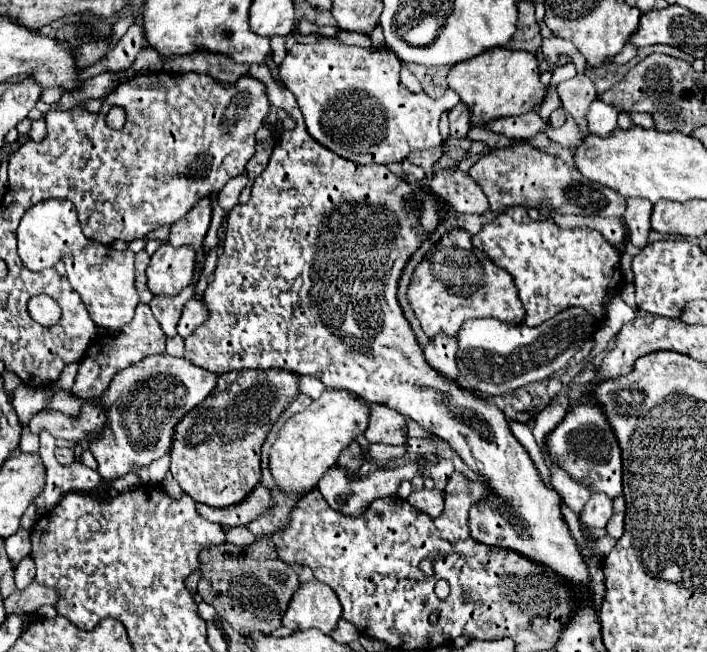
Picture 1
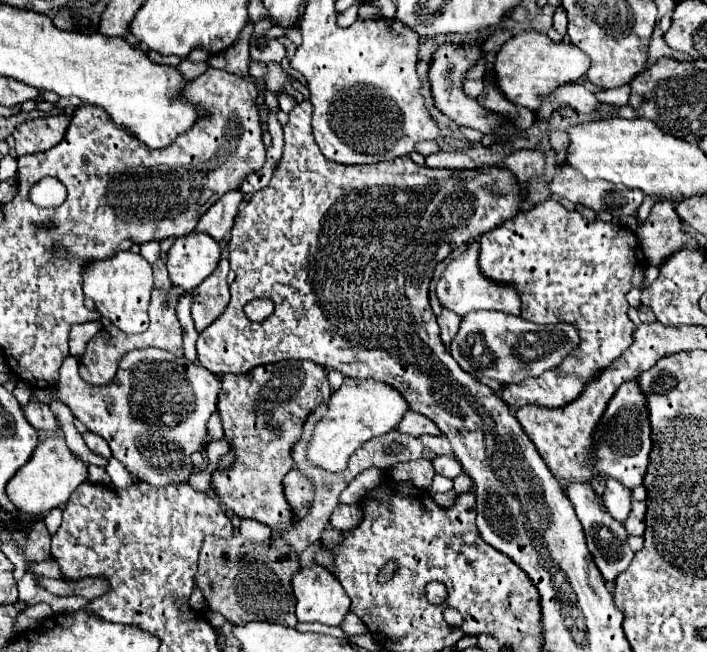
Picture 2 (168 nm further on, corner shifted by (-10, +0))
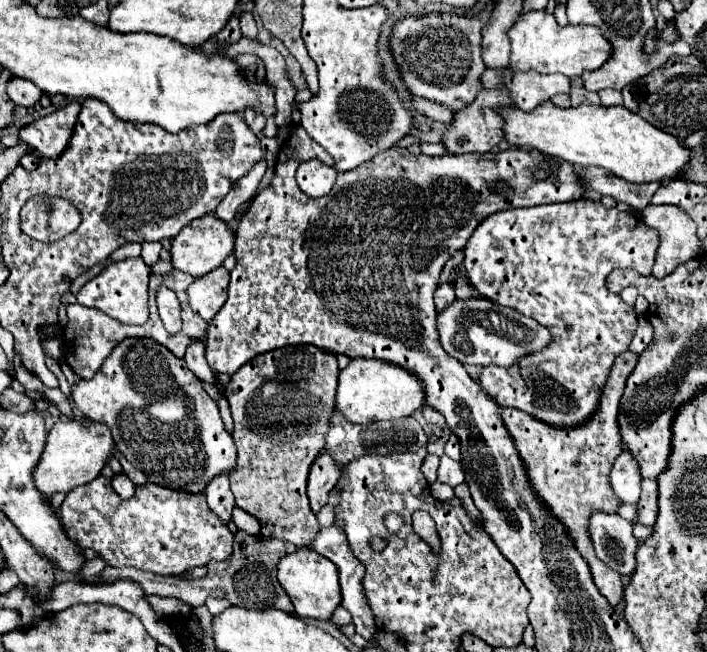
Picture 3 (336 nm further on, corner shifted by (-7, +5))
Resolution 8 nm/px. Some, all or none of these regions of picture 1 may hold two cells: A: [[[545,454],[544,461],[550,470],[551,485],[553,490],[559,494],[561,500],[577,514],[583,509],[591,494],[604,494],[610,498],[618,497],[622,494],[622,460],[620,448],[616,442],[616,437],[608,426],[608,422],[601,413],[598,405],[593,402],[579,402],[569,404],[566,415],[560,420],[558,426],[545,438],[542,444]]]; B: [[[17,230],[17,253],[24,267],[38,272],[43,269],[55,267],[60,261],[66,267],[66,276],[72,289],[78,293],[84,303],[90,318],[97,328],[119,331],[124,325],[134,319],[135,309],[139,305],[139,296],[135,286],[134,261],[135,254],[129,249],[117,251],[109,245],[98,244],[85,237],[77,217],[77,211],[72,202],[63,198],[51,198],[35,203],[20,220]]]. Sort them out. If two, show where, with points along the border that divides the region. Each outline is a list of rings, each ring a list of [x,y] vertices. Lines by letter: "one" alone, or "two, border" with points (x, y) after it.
A: two, border (545, 455), (553, 464), (562, 468), (591, 493)
B: one

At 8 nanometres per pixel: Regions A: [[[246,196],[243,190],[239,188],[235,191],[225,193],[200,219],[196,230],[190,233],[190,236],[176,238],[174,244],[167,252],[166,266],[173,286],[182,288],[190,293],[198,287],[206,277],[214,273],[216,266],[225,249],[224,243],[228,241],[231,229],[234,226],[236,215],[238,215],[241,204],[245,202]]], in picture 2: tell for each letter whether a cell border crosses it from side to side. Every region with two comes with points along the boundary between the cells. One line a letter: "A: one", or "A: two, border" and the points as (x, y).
A: two, border (196, 230), (207, 232), (223, 245)

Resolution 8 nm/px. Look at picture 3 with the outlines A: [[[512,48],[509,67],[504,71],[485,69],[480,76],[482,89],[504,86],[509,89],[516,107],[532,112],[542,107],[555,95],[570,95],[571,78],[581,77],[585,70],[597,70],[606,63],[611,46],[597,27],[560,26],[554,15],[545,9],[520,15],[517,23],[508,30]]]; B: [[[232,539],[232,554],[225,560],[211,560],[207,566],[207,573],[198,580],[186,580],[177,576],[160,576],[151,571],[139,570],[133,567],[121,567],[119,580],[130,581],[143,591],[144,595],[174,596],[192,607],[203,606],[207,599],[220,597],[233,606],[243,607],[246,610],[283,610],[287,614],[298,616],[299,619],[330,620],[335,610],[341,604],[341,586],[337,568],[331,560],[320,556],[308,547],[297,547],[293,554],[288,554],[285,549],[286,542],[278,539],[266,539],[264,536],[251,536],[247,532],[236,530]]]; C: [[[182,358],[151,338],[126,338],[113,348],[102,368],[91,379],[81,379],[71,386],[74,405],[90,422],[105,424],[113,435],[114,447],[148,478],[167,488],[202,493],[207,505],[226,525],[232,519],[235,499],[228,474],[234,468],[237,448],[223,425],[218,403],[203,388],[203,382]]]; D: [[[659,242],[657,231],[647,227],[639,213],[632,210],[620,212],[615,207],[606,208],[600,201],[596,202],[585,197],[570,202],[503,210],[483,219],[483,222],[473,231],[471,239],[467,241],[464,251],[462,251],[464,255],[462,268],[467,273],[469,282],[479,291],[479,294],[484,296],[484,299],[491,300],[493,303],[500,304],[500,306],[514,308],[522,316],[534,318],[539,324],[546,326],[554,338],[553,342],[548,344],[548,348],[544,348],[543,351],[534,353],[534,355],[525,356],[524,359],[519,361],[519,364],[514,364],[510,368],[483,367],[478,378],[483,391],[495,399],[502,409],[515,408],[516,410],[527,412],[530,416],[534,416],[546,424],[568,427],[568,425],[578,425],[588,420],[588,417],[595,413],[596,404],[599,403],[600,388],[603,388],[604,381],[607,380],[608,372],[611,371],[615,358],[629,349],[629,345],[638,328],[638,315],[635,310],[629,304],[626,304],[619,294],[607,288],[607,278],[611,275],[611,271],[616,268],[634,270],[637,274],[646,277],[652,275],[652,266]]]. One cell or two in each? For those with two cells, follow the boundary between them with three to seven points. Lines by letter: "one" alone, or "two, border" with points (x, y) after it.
A: two, border (508, 68), (513, 72), (530, 70), (544, 74), (560, 72), (570, 78)
B: two, border (287, 554), (278, 562), (276, 577), (288, 595), (294, 610)
C: two, border (227, 475), (216, 475), (202, 492)
D: one

